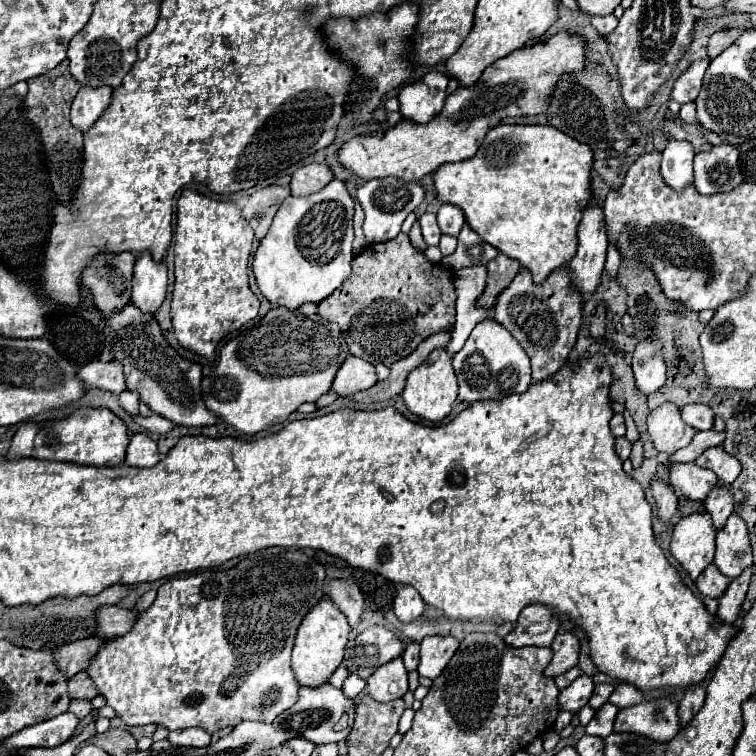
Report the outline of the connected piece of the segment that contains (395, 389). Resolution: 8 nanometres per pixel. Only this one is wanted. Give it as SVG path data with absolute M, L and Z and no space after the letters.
M441 332L441 334L435 334L433 338L427 338L425 342L421 342L421 346L417 346L417 350L413 354L409 354L407 358L401 358L399 362L395 362L391 366L391 374L387 380L377 382L373 388L369 388L365 392L353 394L351 400L363 402L363 404L375 404L375 402L387 402L387 400L399 396L405 388L409 372L415 370L429 356L431 350L445 348L449 338L451 338L451 332Z

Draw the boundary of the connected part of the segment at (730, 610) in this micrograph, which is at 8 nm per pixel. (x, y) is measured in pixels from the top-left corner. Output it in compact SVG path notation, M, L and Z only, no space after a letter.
M749 568L749 570L745 570L741 576L737 576L735 580L731 580L729 588L727 588L725 594L719 598L719 610L717 610L717 614L715 614L715 618L719 618L719 624L721 624L721 622L735 624L735 620L739 618L741 604L743 604L743 600L745 600L751 574L753 574L753 572L751 572L751 568Z

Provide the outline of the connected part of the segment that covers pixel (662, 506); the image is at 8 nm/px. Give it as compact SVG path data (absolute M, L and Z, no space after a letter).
M661 480L651 484L651 492L657 502L657 516L663 524L673 524L673 516L677 512L677 496L669 484L663 484Z

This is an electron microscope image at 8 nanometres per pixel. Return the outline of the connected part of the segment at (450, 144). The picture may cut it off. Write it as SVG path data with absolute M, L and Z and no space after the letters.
M559 32L551 36L545 42L533 42L529 46L523 46L519 50L513 50L509 56L493 62L481 76L481 80L475 86L459 86L455 94L451 94L445 100L445 110L429 124L415 124L411 120L399 122L395 128L389 128L385 134L373 134L373 136L355 136L343 148L339 150L339 160L347 170L359 176L359 180L367 182L373 178L405 178L405 180L421 180L425 174L435 172L439 166L447 162L461 162L467 158L473 158L477 148L481 146L485 134L489 128L495 128L501 118L505 116L537 116L545 114L551 104L551 94L555 86L561 82L563 74L579 74L585 70L585 38L573 32Z

